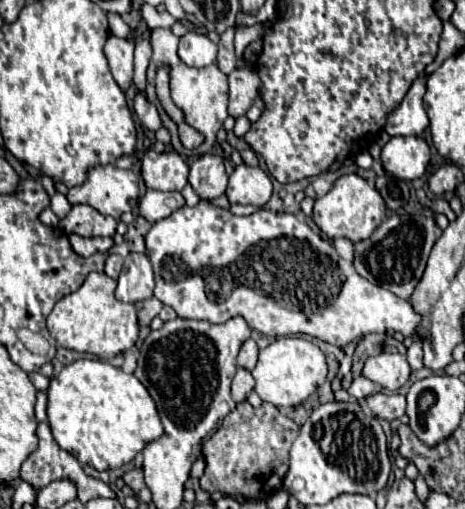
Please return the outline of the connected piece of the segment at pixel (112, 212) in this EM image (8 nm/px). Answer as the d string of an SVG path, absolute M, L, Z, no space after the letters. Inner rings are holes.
M97 165L87 173L87 181L79 187L71 187L67 193L71 205L93 205L99 213L119 219L121 213L133 211L139 199L139 177L131 169L119 169L115 165Z

